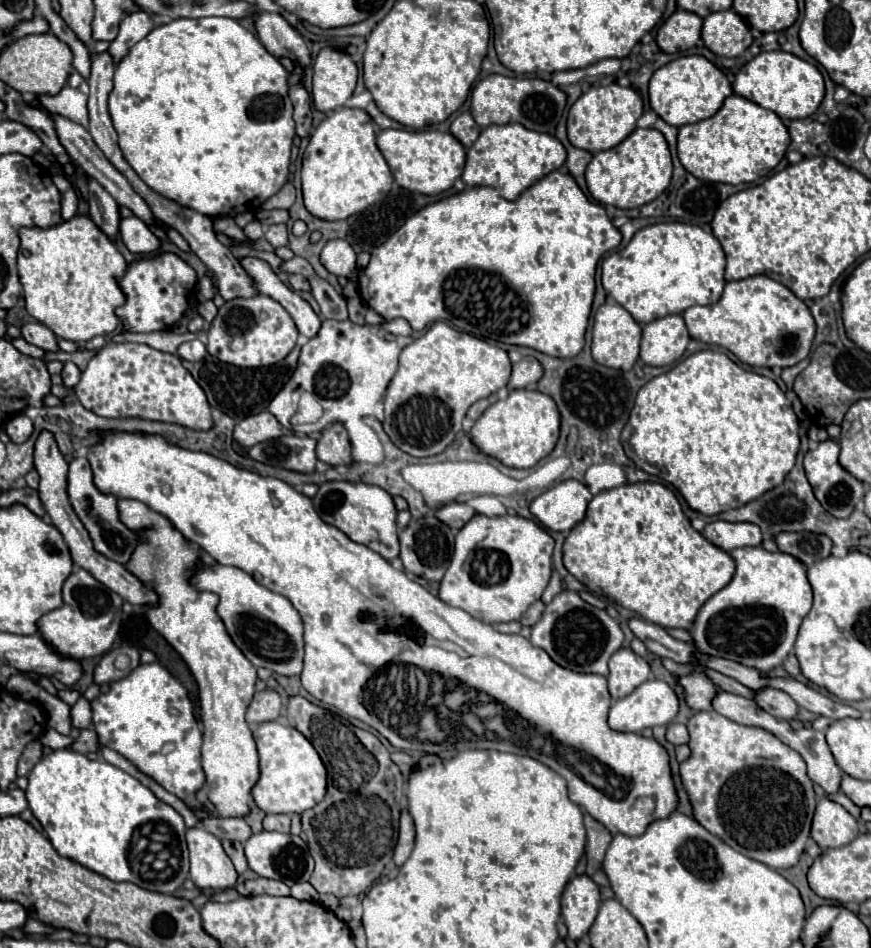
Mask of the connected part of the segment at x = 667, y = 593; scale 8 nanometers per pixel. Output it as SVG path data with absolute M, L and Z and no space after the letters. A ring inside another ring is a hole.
M657 482L627 484L593 496L585 520L569 532L563 544L563 564L591 592L597 588L623 608L633 610L641 618L663 628L685 630L693 626L699 608L723 586L727 586L735 574L733 558L693 530L675 494Z

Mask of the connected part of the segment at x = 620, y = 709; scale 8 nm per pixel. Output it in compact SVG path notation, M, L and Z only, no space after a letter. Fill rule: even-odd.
M647 680L635 688L629 696L613 702L609 710L609 726L619 732L641 732L659 724L669 724L679 712L679 698L673 688L661 680Z

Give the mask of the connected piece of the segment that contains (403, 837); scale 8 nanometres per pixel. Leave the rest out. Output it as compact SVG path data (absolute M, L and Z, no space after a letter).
M407 810L401 812L401 826L399 826L399 838L397 838L397 846L393 852L393 862L395 866L403 866L405 860L409 858L411 850L415 844L415 832L413 832L413 822Z

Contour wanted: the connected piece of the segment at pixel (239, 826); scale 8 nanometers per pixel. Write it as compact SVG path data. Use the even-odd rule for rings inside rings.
M203 818L199 826L217 838L229 838L237 842L247 842L253 834L243 818Z

